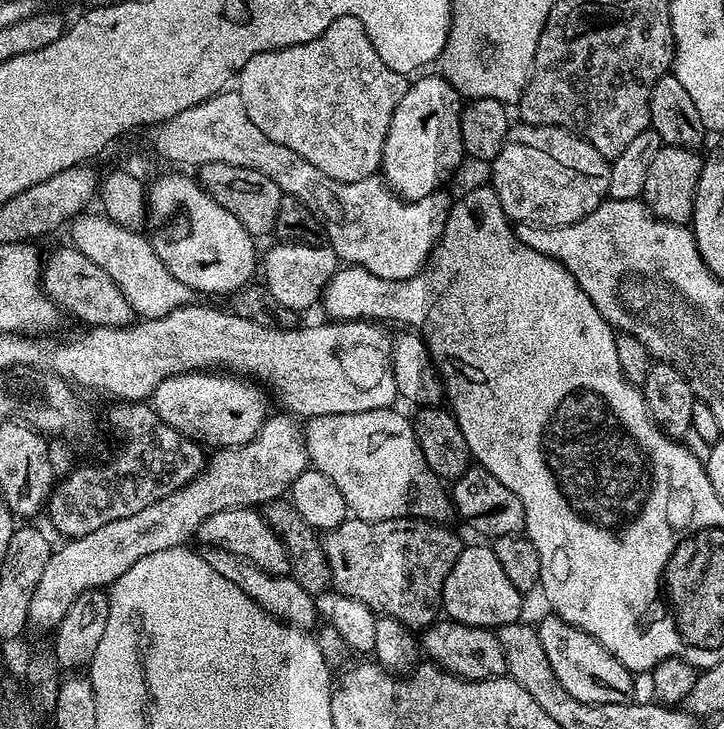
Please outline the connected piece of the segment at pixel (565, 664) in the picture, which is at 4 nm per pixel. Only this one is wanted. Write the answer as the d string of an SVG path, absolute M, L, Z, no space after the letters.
M548 614L541 624L535 625L538 642L542 642L542 650L546 650L546 658L550 661L550 668L562 682L566 694L578 698L578 702L587 704L626 704L635 697L635 675L602 642L598 642L582 629L567 624L561 616Z

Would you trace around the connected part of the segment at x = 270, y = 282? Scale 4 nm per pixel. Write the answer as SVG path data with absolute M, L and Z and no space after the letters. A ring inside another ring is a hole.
M287 242L273 243L273 248L262 256L262 283L265 288L290 310L304 314L307 308L321 303L324 287L333 283L332 275L336 272L338 261L336 251L324 244L290 244Z

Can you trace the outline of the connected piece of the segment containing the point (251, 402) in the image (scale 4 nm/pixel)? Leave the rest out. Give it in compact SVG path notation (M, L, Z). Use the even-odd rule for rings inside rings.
M220 370L184 372L163 380L153 390L150 403L166 426L174 426L174 430L197 444L212 450L237 448L252 441L270 415L269 397L264 397L260 391L259 383Z

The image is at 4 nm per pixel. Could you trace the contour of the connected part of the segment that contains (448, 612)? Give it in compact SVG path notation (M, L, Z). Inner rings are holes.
M487 543L461 547L458 562L446 574L442 612L449 620L475 628L499 630L507 624L517 623L524 612L525 597L506 578L494 550Z

